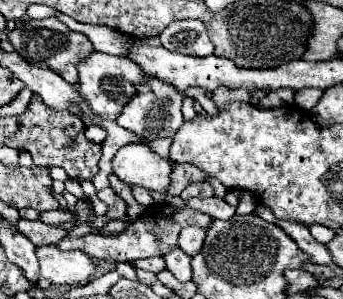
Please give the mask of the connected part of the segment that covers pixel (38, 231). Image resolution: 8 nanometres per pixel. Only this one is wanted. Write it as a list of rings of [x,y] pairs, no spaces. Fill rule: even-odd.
[[[20,219],[18,221],[18,231],[20,233],[24,233],[34,245],[50,245],[52,241],[58,241],[66,231],[62,231],[60,227],[56,227],[56,225],[47,225],[40,220],[26,220]]]

